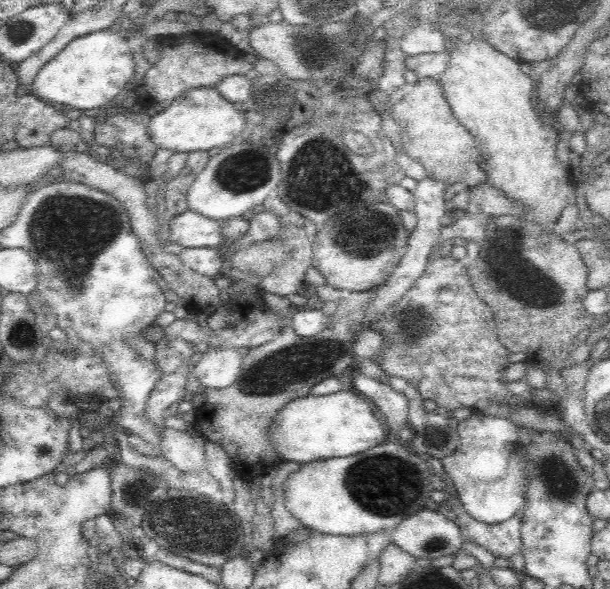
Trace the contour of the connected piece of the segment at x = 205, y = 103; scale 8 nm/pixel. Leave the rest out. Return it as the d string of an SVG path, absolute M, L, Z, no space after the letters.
M239 74L227 76L215 88L198 87L185 91L168 109L150 118L148 137L158 150L179 153L209 152L213 148L234 144L240 139L246 120L233 104L250 101L251 91L251 78Z

